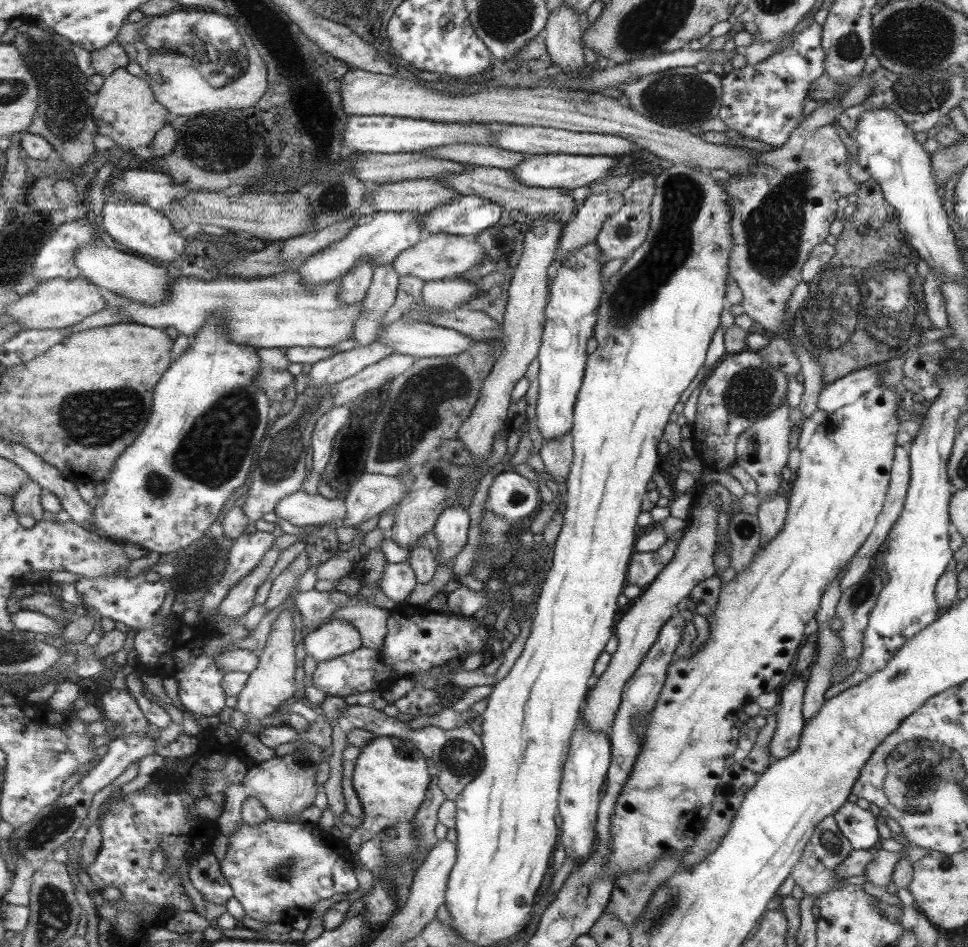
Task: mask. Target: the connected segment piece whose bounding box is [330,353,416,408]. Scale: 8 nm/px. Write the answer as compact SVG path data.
M394 353L376 364L370 364L359 373L337 382L330 391L330 394L334 396L332 408L342 406L346 402L352 402L368 390L380 388L390 382L392 378L405 373L414 363L416 363L414 356Z

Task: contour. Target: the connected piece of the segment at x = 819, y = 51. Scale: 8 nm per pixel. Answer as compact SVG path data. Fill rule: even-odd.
M816 26L800 30L792 42L780 52L770 55L766 60L746 65L744 68L732 69L727 75L721 76L721 100L720 114L722 122L739 132L741 138L758 140L772 146L782 146L787 142L786 138L796 130L803 120L802 108L809 95L810 84L814 79L824 75L824 60L826 53L821 45L822 28Z

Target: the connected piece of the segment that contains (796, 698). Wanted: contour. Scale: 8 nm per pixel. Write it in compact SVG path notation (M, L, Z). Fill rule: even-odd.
M805 678L788 680L779 697L777 728L769 745L773 759L787 758L799 748L801 733L804 730L803 699Z

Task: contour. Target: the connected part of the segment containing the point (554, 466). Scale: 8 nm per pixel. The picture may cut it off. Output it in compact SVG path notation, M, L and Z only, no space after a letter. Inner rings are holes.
M572 431L566 432L564 436L543 442L540 449L546 474L550 474L558 485L565 482L569 476L574 458L573 442Z

